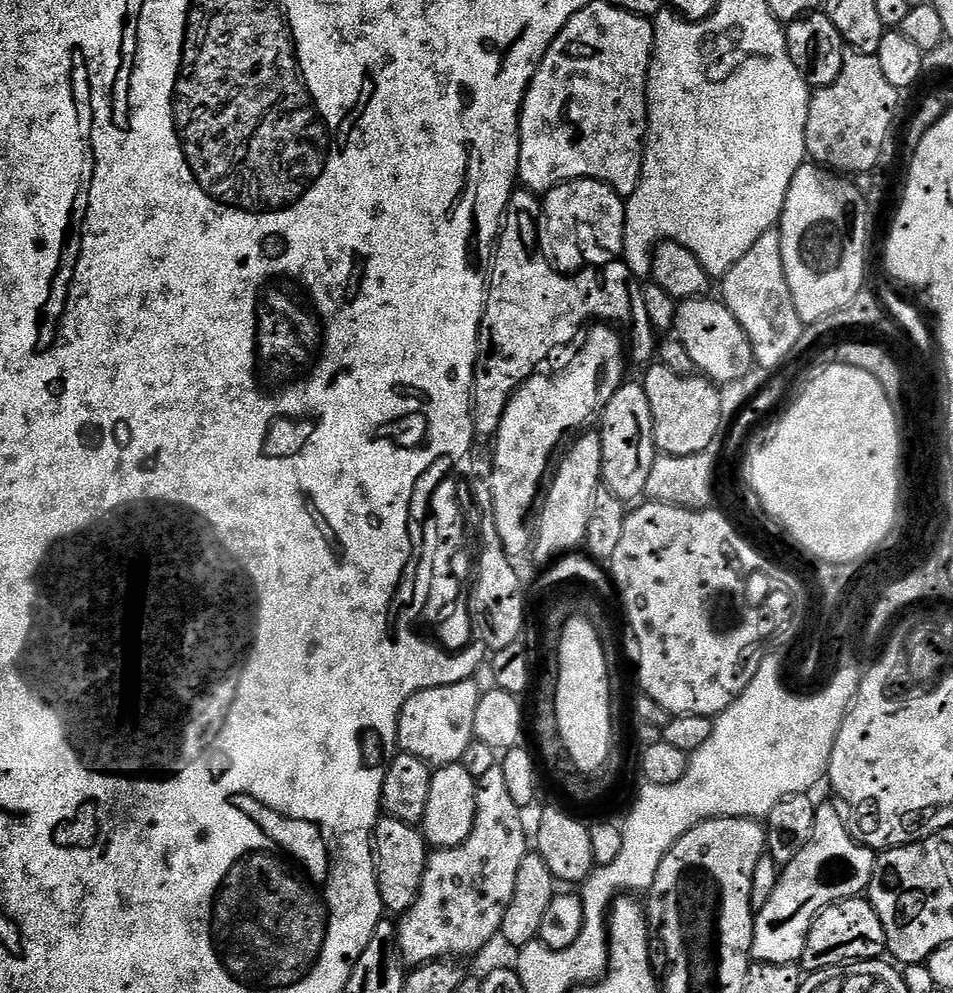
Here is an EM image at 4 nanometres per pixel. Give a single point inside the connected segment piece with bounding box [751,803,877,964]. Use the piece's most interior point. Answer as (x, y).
(833, 866)

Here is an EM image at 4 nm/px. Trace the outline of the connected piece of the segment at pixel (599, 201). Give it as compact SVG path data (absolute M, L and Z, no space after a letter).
M568 180L559 184L541 199L537 227L540 251L553 268L565 274L583 271L585 268L604 268L615 263L624 251L625 206L625 199L601 180Z

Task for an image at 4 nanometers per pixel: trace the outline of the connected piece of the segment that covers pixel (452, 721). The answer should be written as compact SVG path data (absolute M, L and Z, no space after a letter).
M475 679L415 692L400 711L396 735L399 751L422 758L429 766L460 763L474 738L474 714L478 714L481 695Z

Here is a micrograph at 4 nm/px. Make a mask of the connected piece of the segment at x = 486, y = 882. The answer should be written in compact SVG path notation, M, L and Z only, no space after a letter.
M499 766L482 774L476 790L476 817L470 838L453 848L429 851L426 870L422 874L422 886L408 912L399 917L396 941L400 947L400 959L405 965L427 964L430 960L447 960L472 956L480 952L492 939L500 936L502 917L510 898L514 898L514 881L518 879L518 866L530 850L530 832L524 829L525 813L510 798L506 777Z

